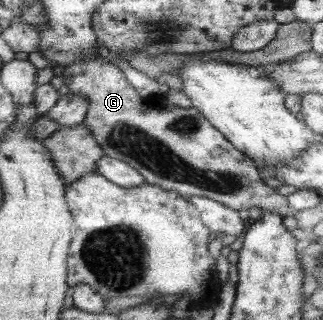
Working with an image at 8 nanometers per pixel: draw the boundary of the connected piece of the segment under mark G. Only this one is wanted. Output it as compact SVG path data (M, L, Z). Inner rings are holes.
M102 57L93 60L80 59L67 66L63 76L69 94L89 99L89 112L83 123L95 135L101 149L107 156L131 164L146 178L147 183L163 187L165 190L177 191L185 198L201 195L237 211L248 211L249 208L255 207L279 214L281 217L287 217L295 212L284 194L265 184L265 175L254 160L236 147L232 147L228 139L197 108L179 108L159 95L141 96L128 82L121 68Z

